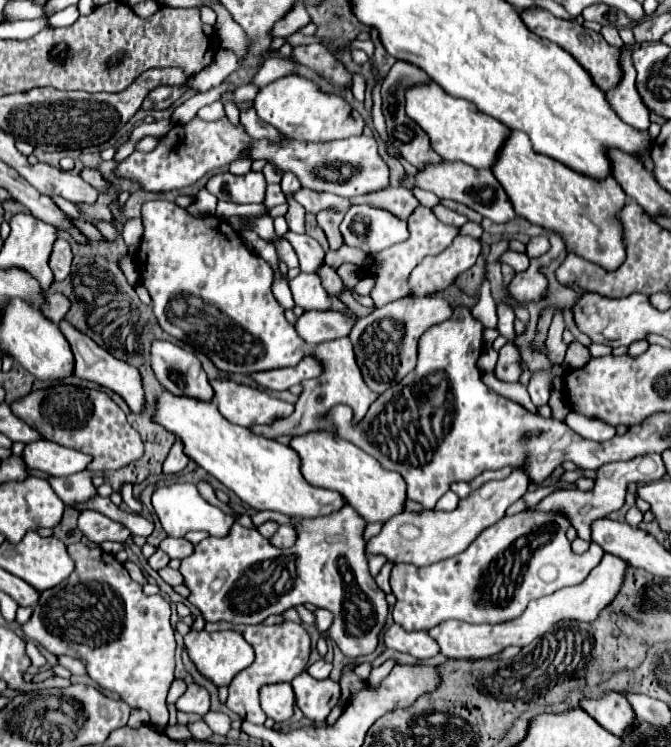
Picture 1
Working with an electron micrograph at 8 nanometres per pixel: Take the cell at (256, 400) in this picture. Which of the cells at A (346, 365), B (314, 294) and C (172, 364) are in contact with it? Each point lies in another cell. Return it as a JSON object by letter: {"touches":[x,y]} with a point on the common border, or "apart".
{"A":{"touches":[274,419]},"B":"apart","C":{"touches":[213,390]}}

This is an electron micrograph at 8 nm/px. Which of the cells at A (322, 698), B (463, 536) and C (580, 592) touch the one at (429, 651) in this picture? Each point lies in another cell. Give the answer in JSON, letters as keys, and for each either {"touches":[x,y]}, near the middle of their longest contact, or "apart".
{"A":"apart","B":"apart","C":{"touches":[435,641]}}

